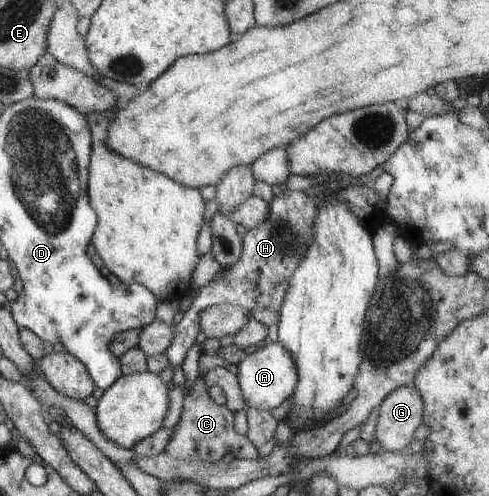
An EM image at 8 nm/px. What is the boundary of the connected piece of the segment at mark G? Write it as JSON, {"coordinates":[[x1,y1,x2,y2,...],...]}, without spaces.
{"coordinates":[[413,384,398,387,384,397,379,406,374,435,385,452,401,452,407,449,409,443,414,440,415,430,423,423,423,405,423,397]]}

